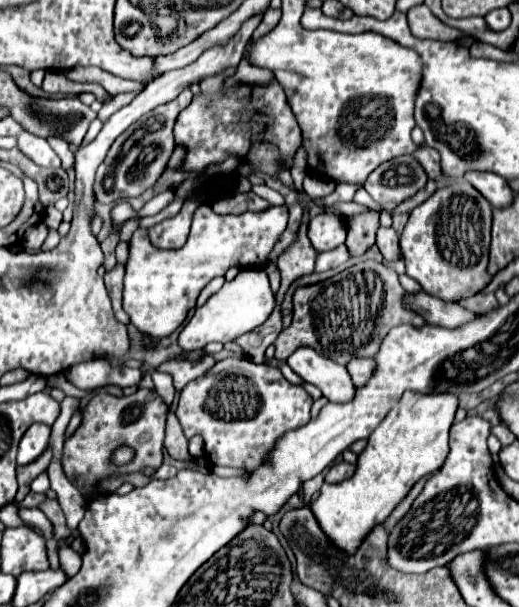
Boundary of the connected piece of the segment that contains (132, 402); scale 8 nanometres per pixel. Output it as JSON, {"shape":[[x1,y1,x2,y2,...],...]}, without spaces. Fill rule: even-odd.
{"shape":[[138,389,132,395,114,397,106,391,98,391,90,403,84,407,84,417,80,427,64,443,64,473,72,483,80,487,94,487,108,475,126,475,142,471,144,467,158,469,162,465,162,441,166,427,168,405,152,389],[118,445,128,445,134,449,134,459,122,467,112,463,112,451]]}

